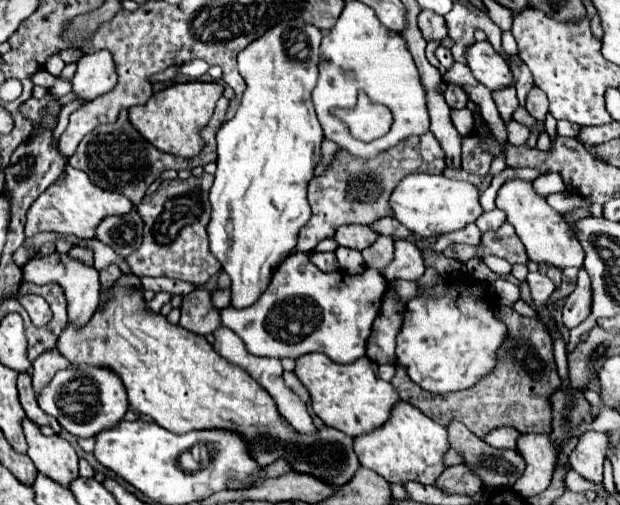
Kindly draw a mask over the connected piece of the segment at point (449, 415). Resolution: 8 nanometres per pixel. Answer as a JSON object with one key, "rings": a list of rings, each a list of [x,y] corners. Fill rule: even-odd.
{"rings":[[[498,306],[496,318],[508,326],[508,338],[504,338],[504,346],[496,352],[496,366],[492,374],[476,382],[476,386],[452,394],[428,394],[428,390],[416,386],[408,378],[402,366],[396,366],[398,370],[392,378],[392,386],[402,400],[420,408],[434,422],[446,426],[450,420],[460,420],[480,438],[498,426],[512,426],[520,434],[548,434],[552,422],[550,394],[560,386],[552,354],[552,338],[536,318],[524,318],[512,308]]]}

